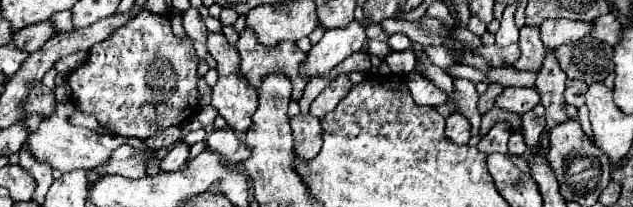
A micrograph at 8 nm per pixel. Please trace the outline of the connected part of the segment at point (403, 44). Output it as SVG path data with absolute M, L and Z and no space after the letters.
M395 33L395 35L391 35L387 43L389 43L391 51L405 51L405 49L409 49L409 45L411 45L409 37L405 37L403 33Z

